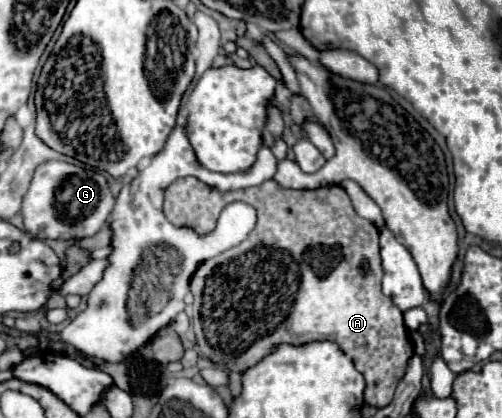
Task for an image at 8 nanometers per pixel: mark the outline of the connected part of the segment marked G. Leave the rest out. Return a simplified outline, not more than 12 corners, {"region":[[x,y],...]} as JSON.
{"region":[[37,168],[23,198],[35,238],[97,234],[115,204],[91,168]]}

